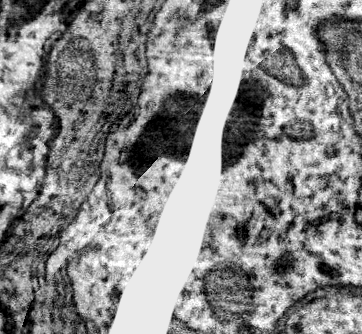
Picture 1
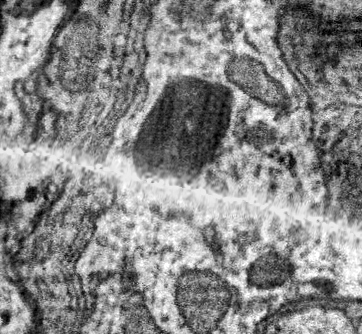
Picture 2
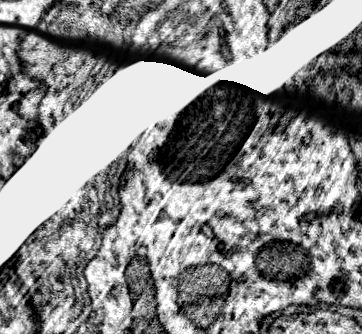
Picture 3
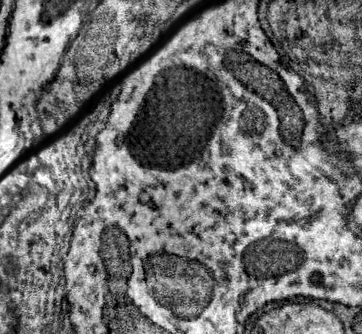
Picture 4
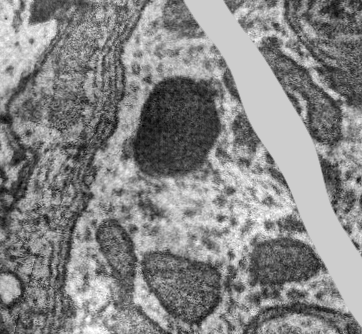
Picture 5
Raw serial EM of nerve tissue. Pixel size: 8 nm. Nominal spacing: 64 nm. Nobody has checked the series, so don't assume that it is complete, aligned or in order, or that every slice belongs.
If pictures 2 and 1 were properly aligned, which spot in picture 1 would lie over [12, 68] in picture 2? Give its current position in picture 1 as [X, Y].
[2, 80]

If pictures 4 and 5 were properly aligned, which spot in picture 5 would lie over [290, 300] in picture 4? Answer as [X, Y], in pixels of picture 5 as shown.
[287, 305]

